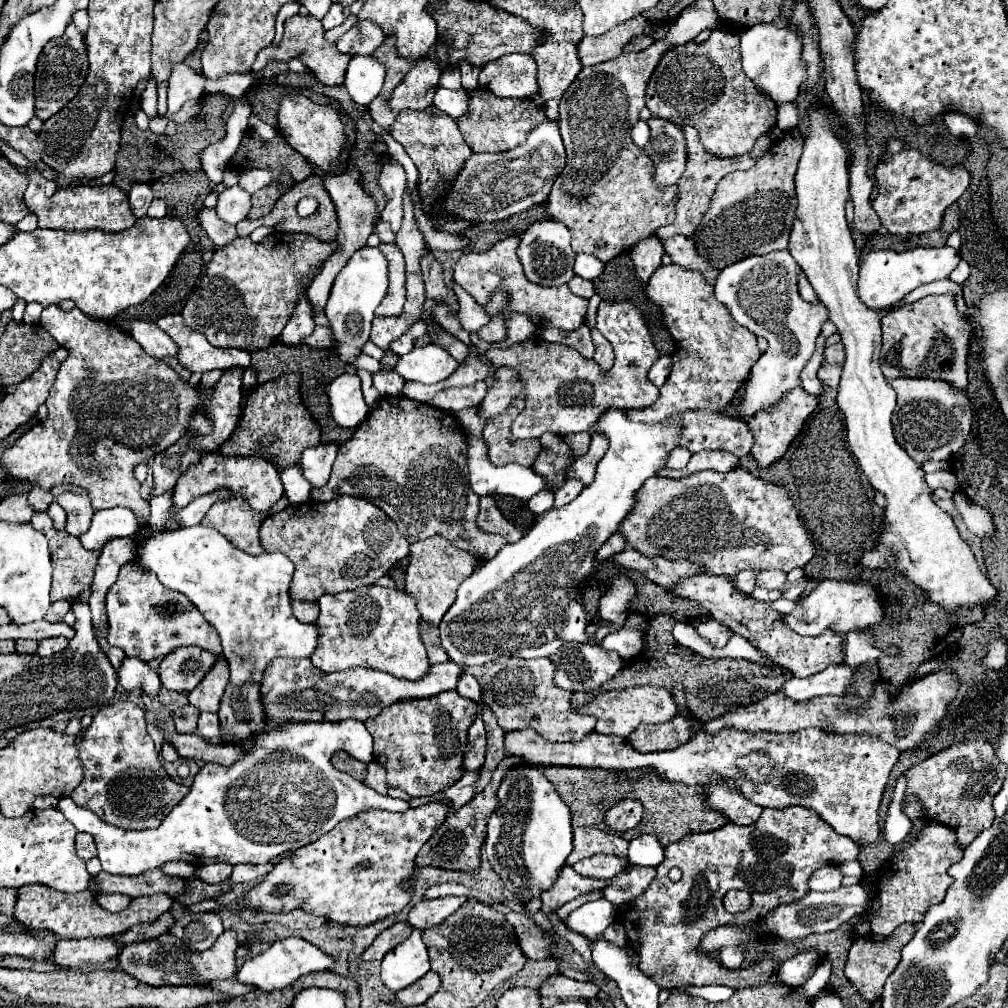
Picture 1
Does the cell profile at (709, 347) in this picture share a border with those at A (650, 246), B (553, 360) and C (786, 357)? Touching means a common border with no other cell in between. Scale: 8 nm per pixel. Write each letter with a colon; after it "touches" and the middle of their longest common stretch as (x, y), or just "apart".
A: touches (651, 275)
B: touches (647, 405)
C: touches (731, 315)

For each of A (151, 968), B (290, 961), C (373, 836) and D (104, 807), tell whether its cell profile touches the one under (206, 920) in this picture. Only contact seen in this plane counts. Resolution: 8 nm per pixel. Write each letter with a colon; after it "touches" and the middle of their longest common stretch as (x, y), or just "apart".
A: touches (196, 949)
B: apart
C: touches (198, 912)
D: apart

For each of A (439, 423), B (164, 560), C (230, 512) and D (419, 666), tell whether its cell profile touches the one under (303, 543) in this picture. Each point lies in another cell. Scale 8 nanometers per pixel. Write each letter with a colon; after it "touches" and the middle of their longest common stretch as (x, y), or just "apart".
A: touches (372, 503)
B: touches (293, 566)
C: touches (258, 533)
D: touches (346, 591)

